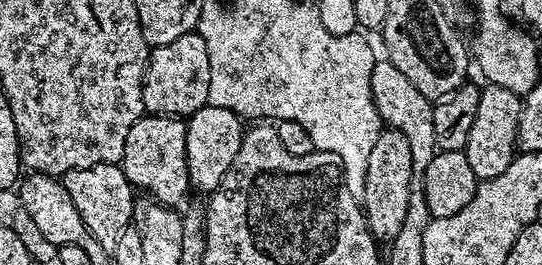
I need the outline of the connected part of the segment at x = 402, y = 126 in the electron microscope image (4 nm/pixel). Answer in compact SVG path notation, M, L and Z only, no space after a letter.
M387 60L373 61L370 92L381 123L402 132L402 136L406 136L410 143L413 175L423 175L426 164L430 164L430 160L438 152L434 140L433 103L422 96L422 92L418 92L418 88L414 88L414 84L410 84L410 80L406 80L406 76L402 76L402 72L398 72L398 68L394 68L394 64Z

